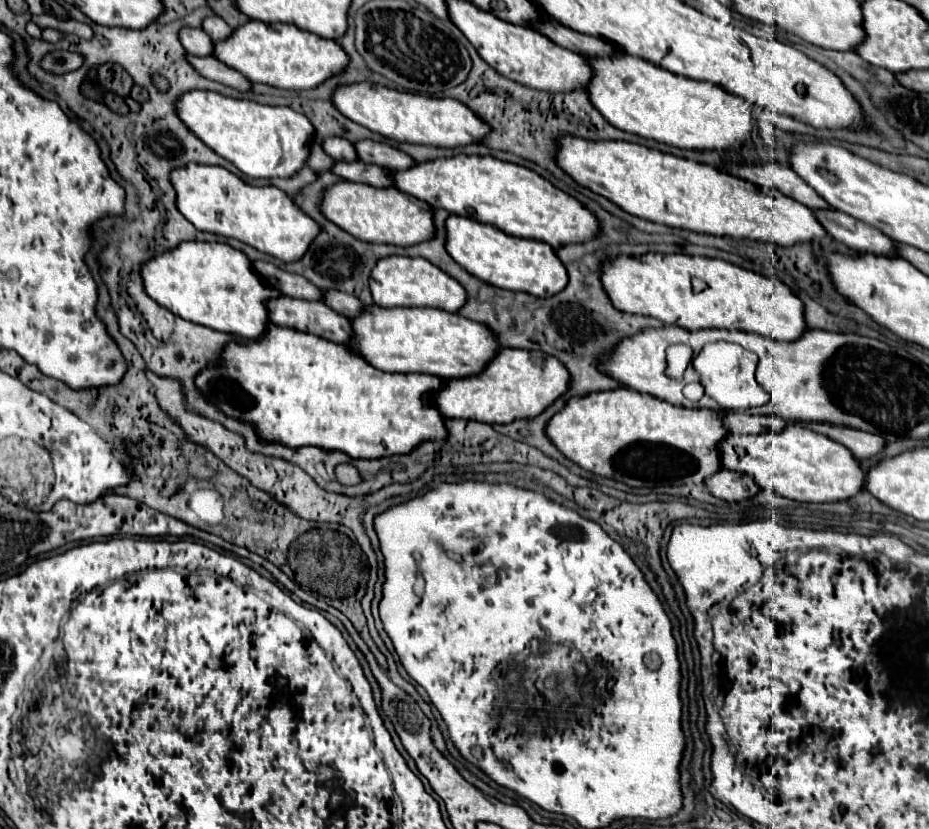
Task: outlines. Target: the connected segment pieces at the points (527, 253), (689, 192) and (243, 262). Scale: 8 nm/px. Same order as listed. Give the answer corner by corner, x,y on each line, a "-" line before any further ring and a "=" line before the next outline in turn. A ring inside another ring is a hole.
459,215
447,217
445,231
445,249
451,259
455,259
467,273
487,281
489,285
509,291
523,291
535,297
551,297
567,285
567,271
563,263
557,259
553,247
543,241
511,237
501,229
=
561,137
559,157
555,161
559,161
559,169
577,185
653,223
695,233
773,241
777,245
811,243
827,235
809,207
785,197
777,189
761,189
711,165
687,161
637,143
=
183,241
175,249
169,249
157,257
151,257
149,261
145,261
139,271
143,277
145,291
161,307
169,309
177,317
183,317
191,323
199,323
203,327
209,327
209,329
215,329
221,333
235,333
237,337
245,337
245,339
255,339
265,331
269,319
267,319
263,301
281,295
277,289
265,287
263,279
257,273
253,273
251,261
241,251
235,251
233,247
229,247
225,243

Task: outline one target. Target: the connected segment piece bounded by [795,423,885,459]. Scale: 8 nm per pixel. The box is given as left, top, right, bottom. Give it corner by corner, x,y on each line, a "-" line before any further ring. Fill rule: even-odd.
795,423
795,425
823,433
825,437
831,437
833,441
839,441
857,459
869,459
885,447
883,437
873,435
873,433
863,433
863,431
851,429
851,427
841,427
841,425
831,425
831,423

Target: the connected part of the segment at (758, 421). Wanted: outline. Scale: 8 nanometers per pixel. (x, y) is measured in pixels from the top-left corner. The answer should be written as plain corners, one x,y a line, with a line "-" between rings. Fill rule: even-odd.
727,413
723,415
723,425
729,433
767,433
767,431
781,431
787,423
783,423
775,415

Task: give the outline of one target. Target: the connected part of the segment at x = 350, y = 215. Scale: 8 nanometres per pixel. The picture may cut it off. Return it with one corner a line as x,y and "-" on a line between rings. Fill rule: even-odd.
339,181
323,191
319,211
327,221
339,225
339,229
367,243
387,243
407,247
427,241
433,235
431,207
415,197
407,197
405,193
395,191
393,187
377,189
363,183

